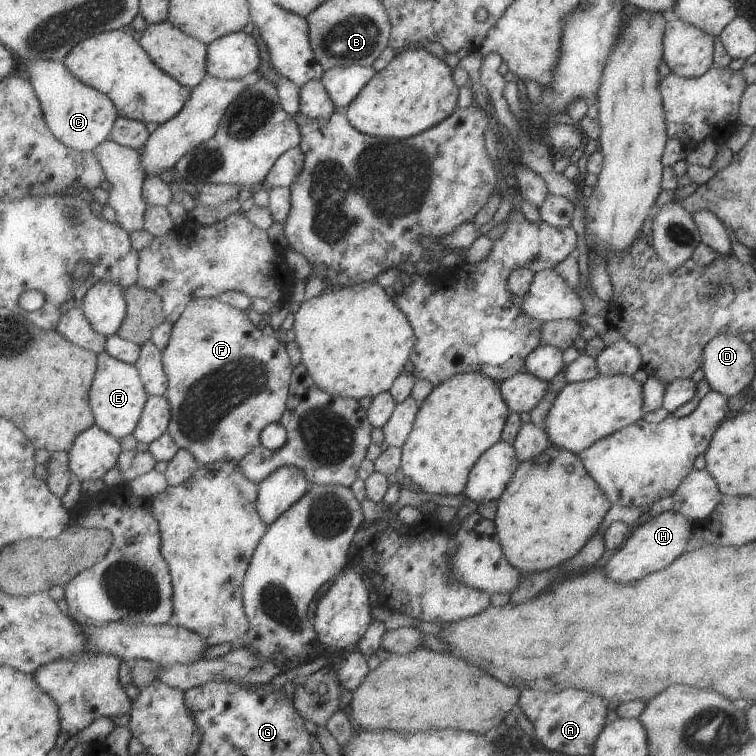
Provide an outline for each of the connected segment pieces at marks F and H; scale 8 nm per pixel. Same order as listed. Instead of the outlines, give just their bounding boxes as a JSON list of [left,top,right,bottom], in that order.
[[163,297,294,465],[603,511,695,583]]

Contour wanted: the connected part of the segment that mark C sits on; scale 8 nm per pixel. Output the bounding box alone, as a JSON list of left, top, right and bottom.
[23,59,120,154]

